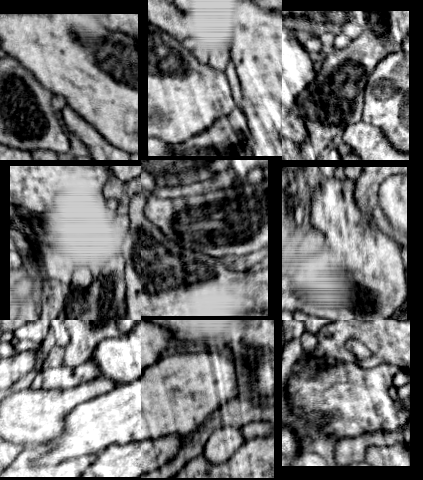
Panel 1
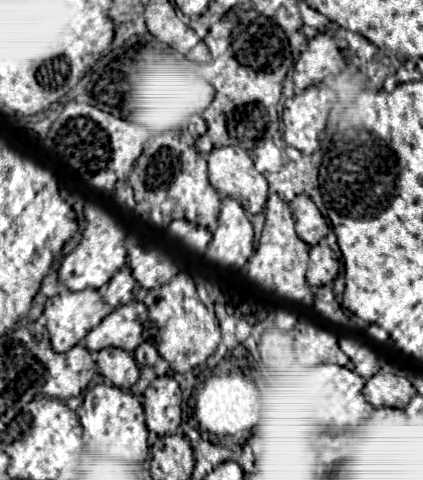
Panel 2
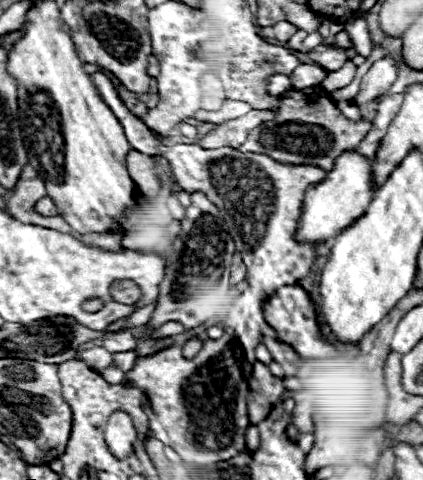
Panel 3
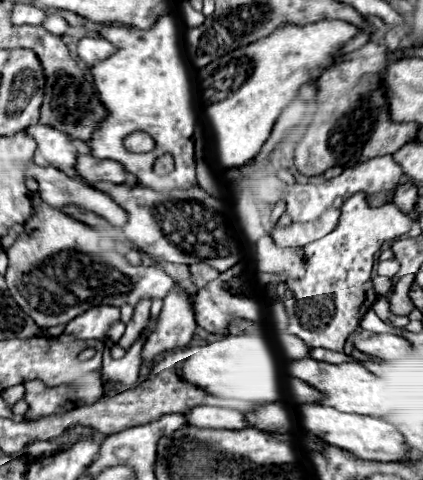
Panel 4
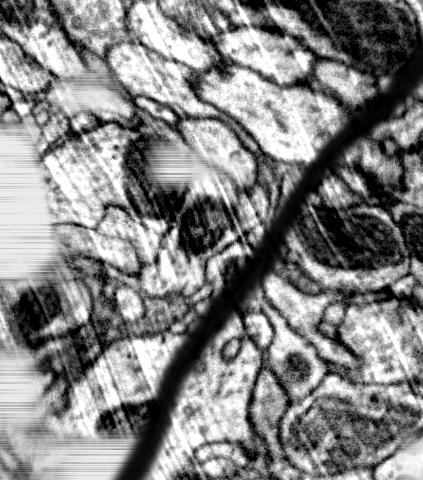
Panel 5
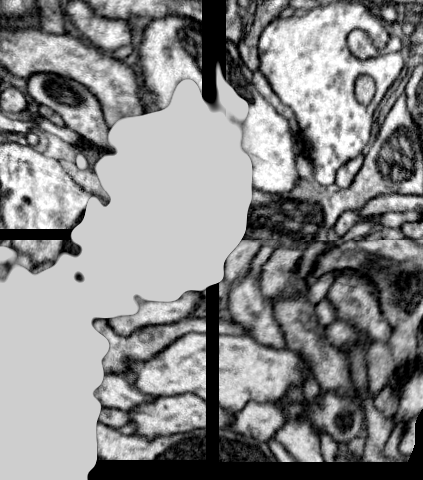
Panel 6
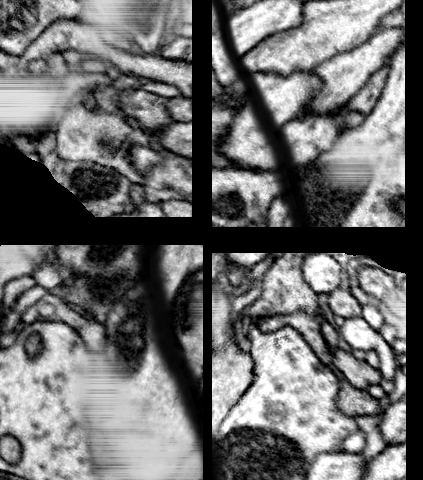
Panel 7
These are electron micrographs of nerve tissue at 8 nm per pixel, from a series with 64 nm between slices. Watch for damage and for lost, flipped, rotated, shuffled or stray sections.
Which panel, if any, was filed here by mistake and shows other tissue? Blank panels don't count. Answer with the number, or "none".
2

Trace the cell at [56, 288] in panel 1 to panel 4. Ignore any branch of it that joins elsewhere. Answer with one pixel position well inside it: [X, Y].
[382, 286]

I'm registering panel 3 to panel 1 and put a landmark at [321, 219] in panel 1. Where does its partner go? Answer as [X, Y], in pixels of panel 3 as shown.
[172, 350]

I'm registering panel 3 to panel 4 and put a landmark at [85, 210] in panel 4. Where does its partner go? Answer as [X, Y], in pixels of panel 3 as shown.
[154, 353]

